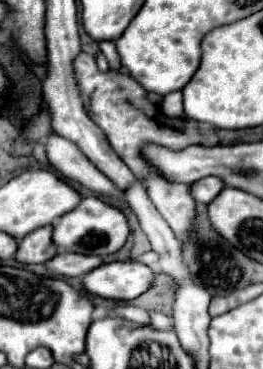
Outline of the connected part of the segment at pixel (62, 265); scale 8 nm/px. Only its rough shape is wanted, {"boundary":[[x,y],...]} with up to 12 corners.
{"boundary":[[61,251],[47,267],[81,277],[103,263],[97,255]]}

